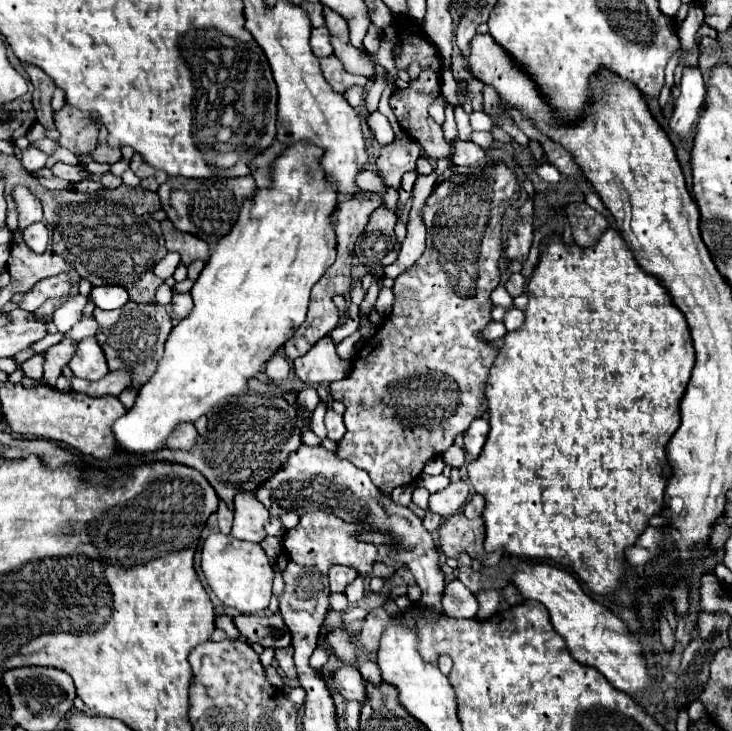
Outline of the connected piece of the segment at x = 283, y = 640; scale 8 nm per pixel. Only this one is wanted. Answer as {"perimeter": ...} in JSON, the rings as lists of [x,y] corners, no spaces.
{"perimeter":[[[240,614],[234,618],[234,622],[248,642],[258,642],[264,648],[290,646],[290,632],[280,614],[272,616]]]}

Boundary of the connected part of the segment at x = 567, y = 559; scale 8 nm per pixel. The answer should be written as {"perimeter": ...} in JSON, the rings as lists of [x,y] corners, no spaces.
{"perimeter":[[[604,230],[602,236],[598,238],[598,242],[590,248],[580,248],[578,244],[566,244],[562,240],[562,236],[554,236],[546,248],[542,250],[540,254],[540,260],[538,260],[538,266],[532,274],[532,278],[528,280],[528,306],[524,310],[524,324],[514,330],[514,332],[506,332],[506,336],[502,338],[502,344],[498,348],[498,356],[490,368],[490,376],[486,380],[486,398],[488,398],[488,422],[490,422],[490,434],[488,434],[488,440],[484,444],[484,450],[482,454],[468,462],[468,476],[470,476],[470,482],[474,486],[474,490],[478,494],[482,494],[488,504],[486,504],[486,510],[484,510],[484,520],[486,520],[486,550],[498,550],[498,548],[504,548],[506,554],[512,554],[512,556],[518,556],[518,558],[528,558],[528,560],[550,560],[550,564],[558,564],[558,566],[564,566],[566,570],[572,570],[574,574],[580,576],[580,580],[596,594],[610,594],[614,592],[620,582],[622,582],[622,576],[624,576],[624,550],[628,546],[632,546],[636,542],[636,538],[640,536],[640,532],[648,526],[648,520],[654,516],[654,514],[660,514],[662,508],[664,508],[664,490],[666,490],[666,484],[668,484],[668,478],[670,478],[670,466],[666,462],[666,444],[668,440],[672,438],[672,434],[678,430],[680,426],[680,400],[684,396],[684,390],[686,390],[686,384],[690,380],[690,374],[692,374],[692,368],[694,368],[694,346],[692,346],[692,338],[690,338],[690,330],[688,330],[688,324],[686,324],[686,318],[684,314],[674,306],[670,294],[666,292],[666,288],[660,284],[658,278],[646,274],[638,262],[634,260],[630,248],[624,244],[624,240],[620,238],[618,230]]]}

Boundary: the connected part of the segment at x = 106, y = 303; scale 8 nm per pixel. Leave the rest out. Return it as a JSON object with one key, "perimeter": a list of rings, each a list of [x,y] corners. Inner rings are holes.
{"perimeter":[[[98,286],[98,288],[92,288],[90,298],[98,308],[104,308],[104,310],[122,308],[130,300],[128,290],[124,286]]]}

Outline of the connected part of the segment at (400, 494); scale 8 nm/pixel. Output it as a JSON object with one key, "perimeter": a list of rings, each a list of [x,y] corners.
{"perimeter":[[[412,484],[398,486],[398,488],[392,490],[392,498],[398,500],[398,504],[402,504],[402,506],[408,506],[410,504],[410,496],[412,496]]]}

